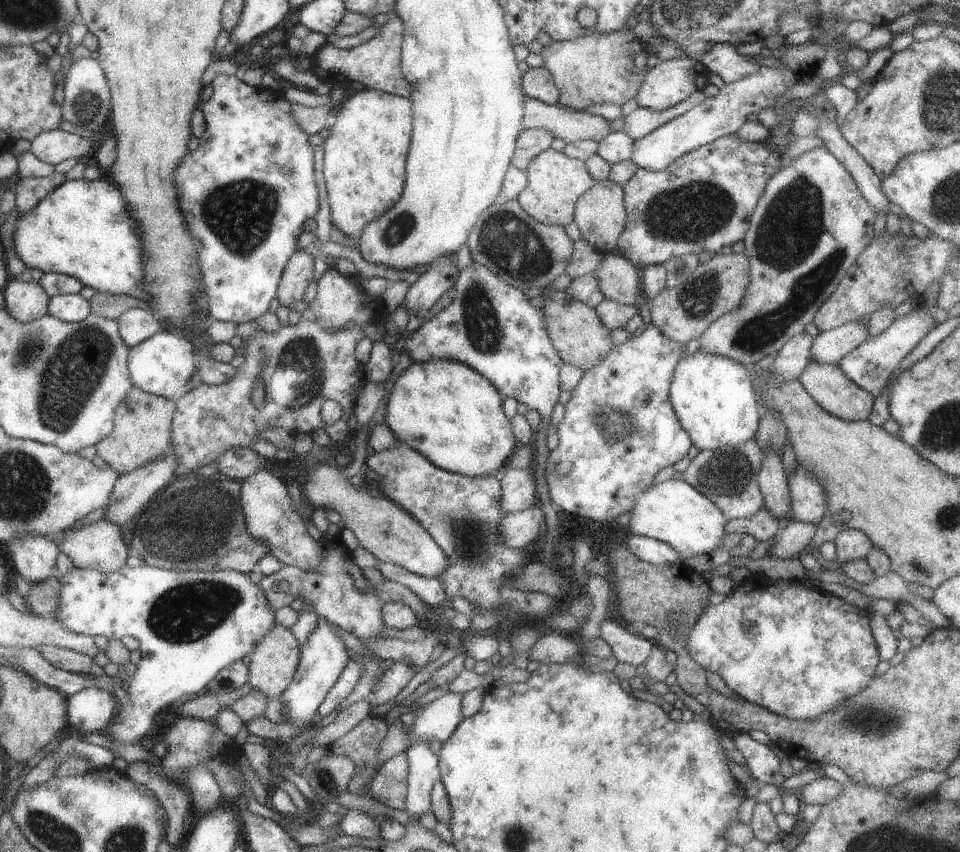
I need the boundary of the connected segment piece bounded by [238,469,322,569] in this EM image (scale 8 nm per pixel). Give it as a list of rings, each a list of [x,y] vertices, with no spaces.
[[[260,469],[240,481],[238,492],[245,528],[248,535],[268,545],[268,553],[282,565],[298,569],[312,569],[322,557],[318,541],[313,540],[304,527],[304,520],[293,508],[291,498],[281,477],[268,469]]]

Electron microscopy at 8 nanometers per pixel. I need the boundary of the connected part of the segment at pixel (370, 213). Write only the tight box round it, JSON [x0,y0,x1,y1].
[321,88,412,240]

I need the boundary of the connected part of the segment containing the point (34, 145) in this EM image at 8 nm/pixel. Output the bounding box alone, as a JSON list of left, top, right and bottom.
[29,128,91,166]

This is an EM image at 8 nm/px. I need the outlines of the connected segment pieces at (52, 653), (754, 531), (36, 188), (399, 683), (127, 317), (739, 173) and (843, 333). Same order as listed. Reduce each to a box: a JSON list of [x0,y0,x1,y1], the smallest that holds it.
[[33,645,92,675],[724,505,781,542],[11,172,65,214],[366,661,416,706],[116,306,160,348],[613,133,783,270],[810,320,868,365]]

